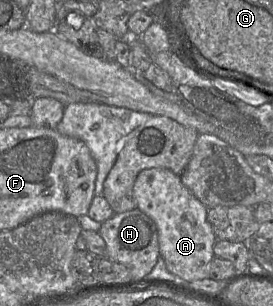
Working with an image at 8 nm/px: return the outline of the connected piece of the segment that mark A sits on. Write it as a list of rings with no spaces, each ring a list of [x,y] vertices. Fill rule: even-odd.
[[[163,168],[144,169],[137,175],[134,183],[136,206],[156,224],[160,256],[167,269],[184,281],[195,281],[209,277],[209,263],[215,257],[213,248],[217,236],[207,219],[208,208],[184,186],[180,175]]]

